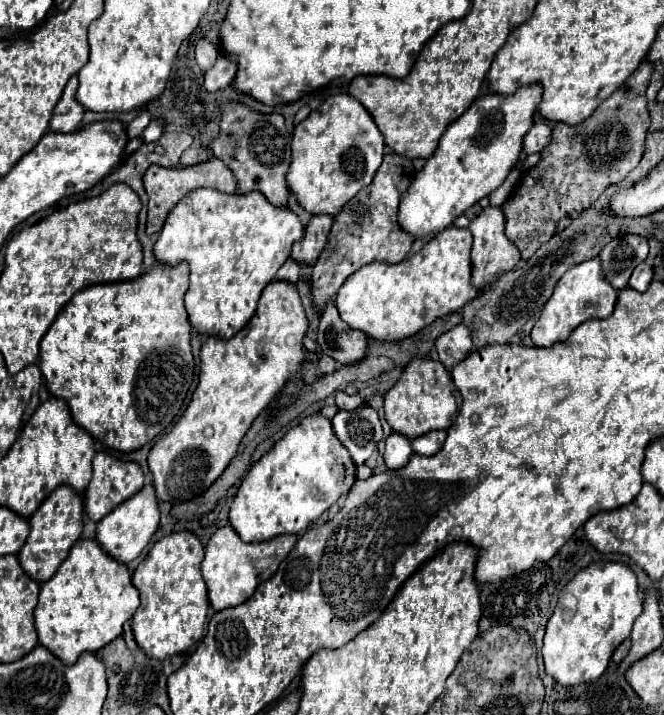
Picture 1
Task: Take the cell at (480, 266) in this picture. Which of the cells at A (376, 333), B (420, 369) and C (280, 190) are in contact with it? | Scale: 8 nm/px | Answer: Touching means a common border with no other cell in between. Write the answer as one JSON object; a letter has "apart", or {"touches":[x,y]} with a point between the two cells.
{"A":{"touches":[471,261]},"B":"apart","C":"apart"}

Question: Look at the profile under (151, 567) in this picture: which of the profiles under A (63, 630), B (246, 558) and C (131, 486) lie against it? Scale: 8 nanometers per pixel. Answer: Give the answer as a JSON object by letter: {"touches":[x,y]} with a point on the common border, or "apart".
{"A":{"touches":[139,595]},"B":{"touches":[203,578]},"C":"apart"}

